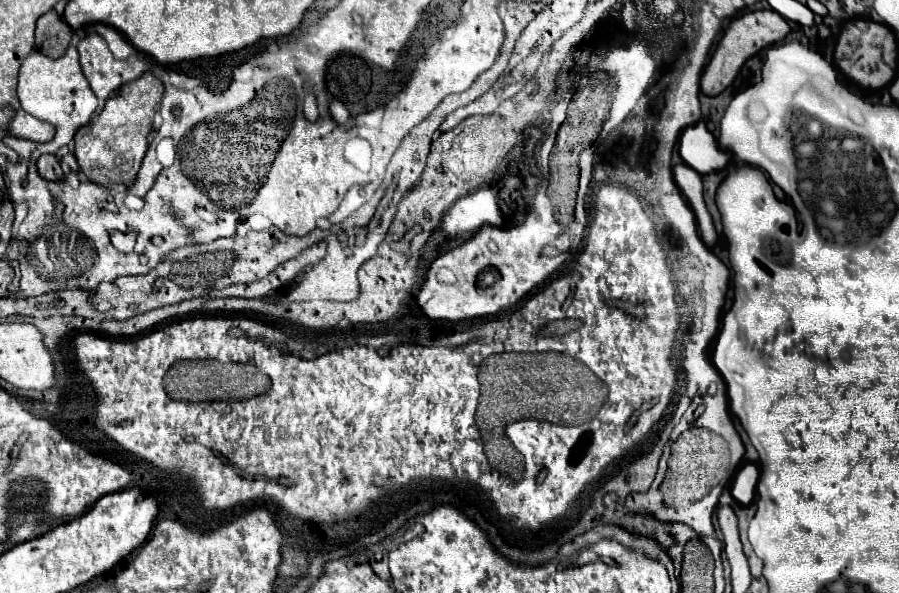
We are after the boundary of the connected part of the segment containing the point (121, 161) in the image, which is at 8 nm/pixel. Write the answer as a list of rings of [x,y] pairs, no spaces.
[[[145,72],[139,80],[123,84],[115,96],[105,102],[103,112],[75,134],[73,154],[81,172],[101,186],[131,186],[141,160],[147,152],[147,136],[151,132],[153,114],[161,102],[163,84],[151,72]]]

